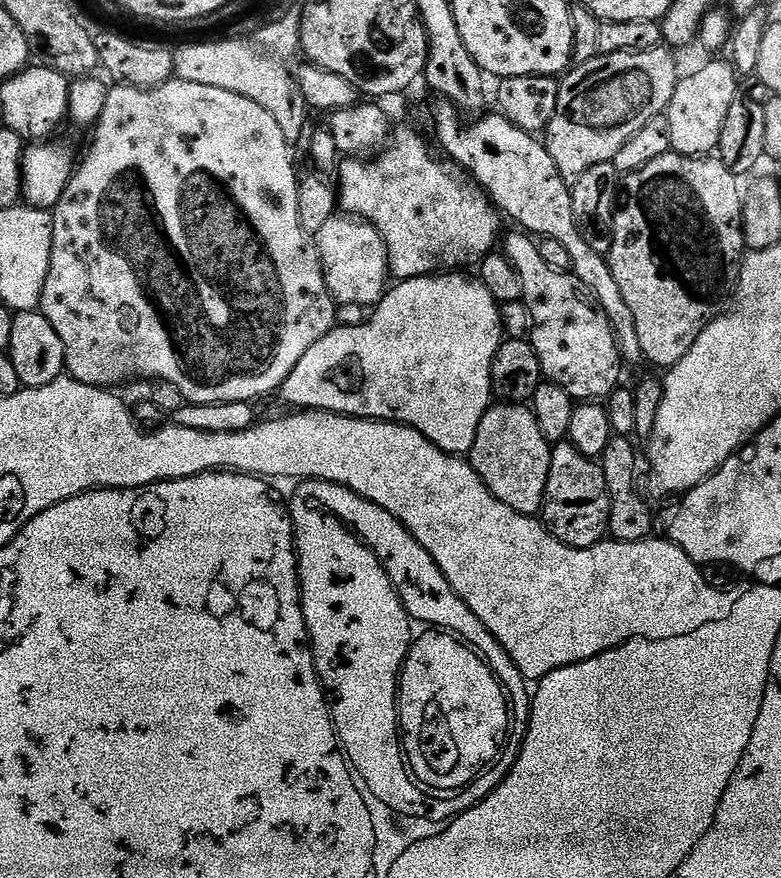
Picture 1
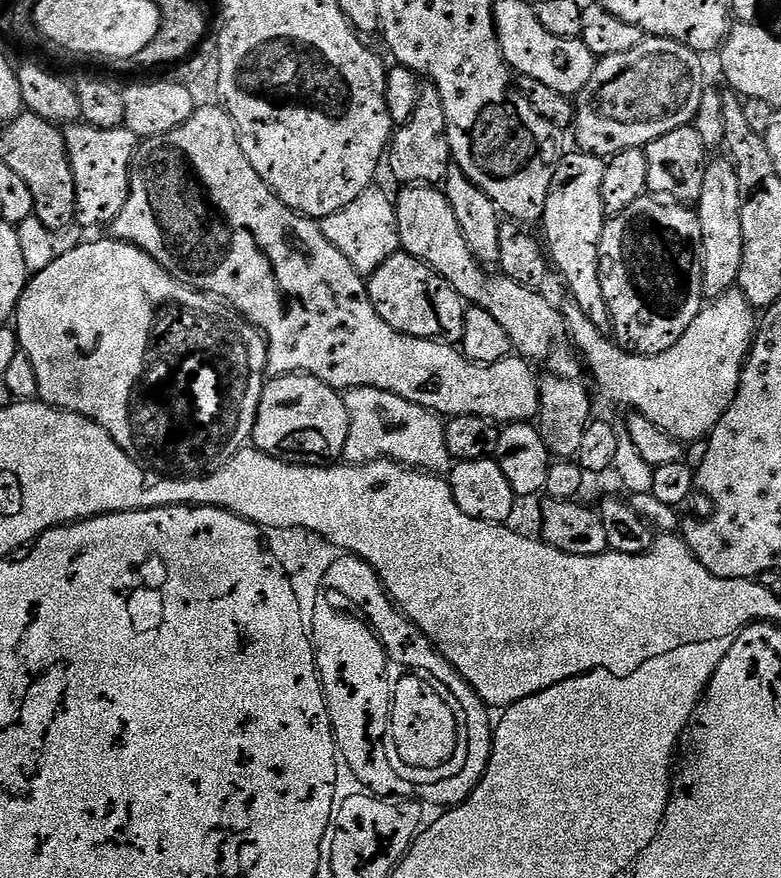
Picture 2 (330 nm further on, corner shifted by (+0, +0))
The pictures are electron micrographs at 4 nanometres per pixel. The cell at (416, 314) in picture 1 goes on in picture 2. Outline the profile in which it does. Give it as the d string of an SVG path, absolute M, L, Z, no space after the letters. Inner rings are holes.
M289 374L277 376L267 381L267 388L261 400L257 414L256 428L251 439L257 449L263 450L266 455L283 458L286 461L303 465L327 465L345 455L348 447L348 435L352 419L344 405L344 396L337 389L324 384L317 376L307 374Z

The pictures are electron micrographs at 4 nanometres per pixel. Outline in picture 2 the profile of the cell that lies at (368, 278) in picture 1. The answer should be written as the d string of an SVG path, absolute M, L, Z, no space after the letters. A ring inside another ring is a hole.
M379 186L365 190L350 206L325 216L319 221L324 237L356 267L361 276L368 278L383 267L386 261L401 251L400 226L396 217L393 197L387 196Z

